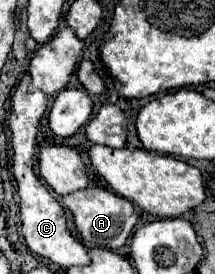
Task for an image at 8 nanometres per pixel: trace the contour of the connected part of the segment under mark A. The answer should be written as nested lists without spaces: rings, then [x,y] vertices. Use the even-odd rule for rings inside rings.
[[[87,187],[81,191],[73,191],[61,199],[61,203],[73,213],[75,229],[79,231],[83,243],[87,247],[105,247],[105,249],[119,249],[129,239],[139,215],[135,205],[117,193],[101,187]]]

